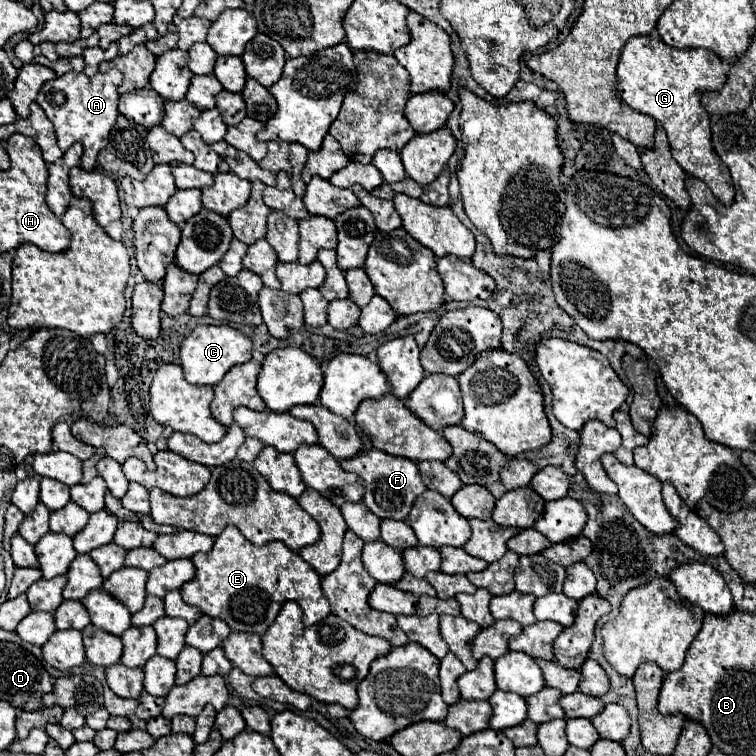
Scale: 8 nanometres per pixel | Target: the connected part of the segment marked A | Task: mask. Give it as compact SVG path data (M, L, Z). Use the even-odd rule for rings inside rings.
M108 70L106 74L96 74L94 78L88 78L84 72L68 72L50 82L44 82L38 92L36 102L54 124L60 150L66 152L74 142L80 142L84 146L84 154L80 158L80 166L84 170L92 170L96 166L98 152L108 144L110 130L116 126L120 84L122 74L118 70Z

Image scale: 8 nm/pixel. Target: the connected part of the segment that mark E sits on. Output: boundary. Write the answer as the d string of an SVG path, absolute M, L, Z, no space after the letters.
M226 526L222 534L216 536L214 548L208 554L194 554L192 562L196 566L196 576L180 588L182 598L188 604L200 608L202 614L224 620L236 632L254 632L262 636L268 630L268 626L274 622L274 618L278 616L282 604L288 600L296 602L302 608L304 626L312 626L330 614L330 604L324 598L322 588L320 588L320 574L316 574L316 570L310 568L308 562L304 562L296 552L292 552L278 540L268 542L264 546L256 546L248 542L236 526Z

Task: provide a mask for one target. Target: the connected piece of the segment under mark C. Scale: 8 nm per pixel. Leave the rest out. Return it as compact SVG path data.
M198 326L190 336L182 340L180 346L180 366L184 378L196 386L214 386L224 378L224 374L252 358L252 340L240 334L232 326Z

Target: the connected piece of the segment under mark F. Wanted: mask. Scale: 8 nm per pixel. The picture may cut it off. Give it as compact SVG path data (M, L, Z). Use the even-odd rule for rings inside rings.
M362 450L360 454L356 454L354 458L348 460L340 460L340 466L348 472L358 474L364 480L364 504L368 506L368 510L372 510L378 518L394 518L394 520L406 520L406 516L410 514L410 508L414 504L414 500L426 490L418 466L416 462L408 460L408 458L396 458L390 454L384 454L382 450Z

